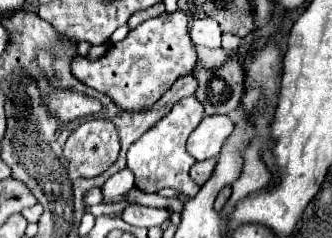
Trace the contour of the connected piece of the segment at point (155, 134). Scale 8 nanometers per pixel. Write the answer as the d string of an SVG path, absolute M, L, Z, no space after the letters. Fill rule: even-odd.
M187 96L173 106L173 110L161 118L149 132L145 132L127 152L127 168L135 174L135 186L143 192L159 192L161 188L173 188L189 198L199 192L199 186L191 180L189 170L195 158L187 154L185 142L195 126L203 120L203 104L195 96Z

